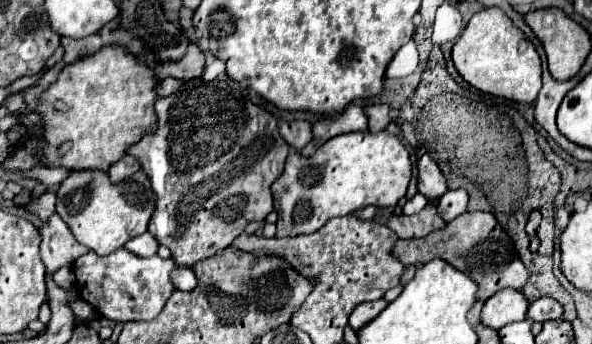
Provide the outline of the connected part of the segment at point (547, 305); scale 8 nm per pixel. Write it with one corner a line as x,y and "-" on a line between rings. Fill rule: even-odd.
539,298
529,304
529,318
535,322
559,320
563,314
563,306
553,298

